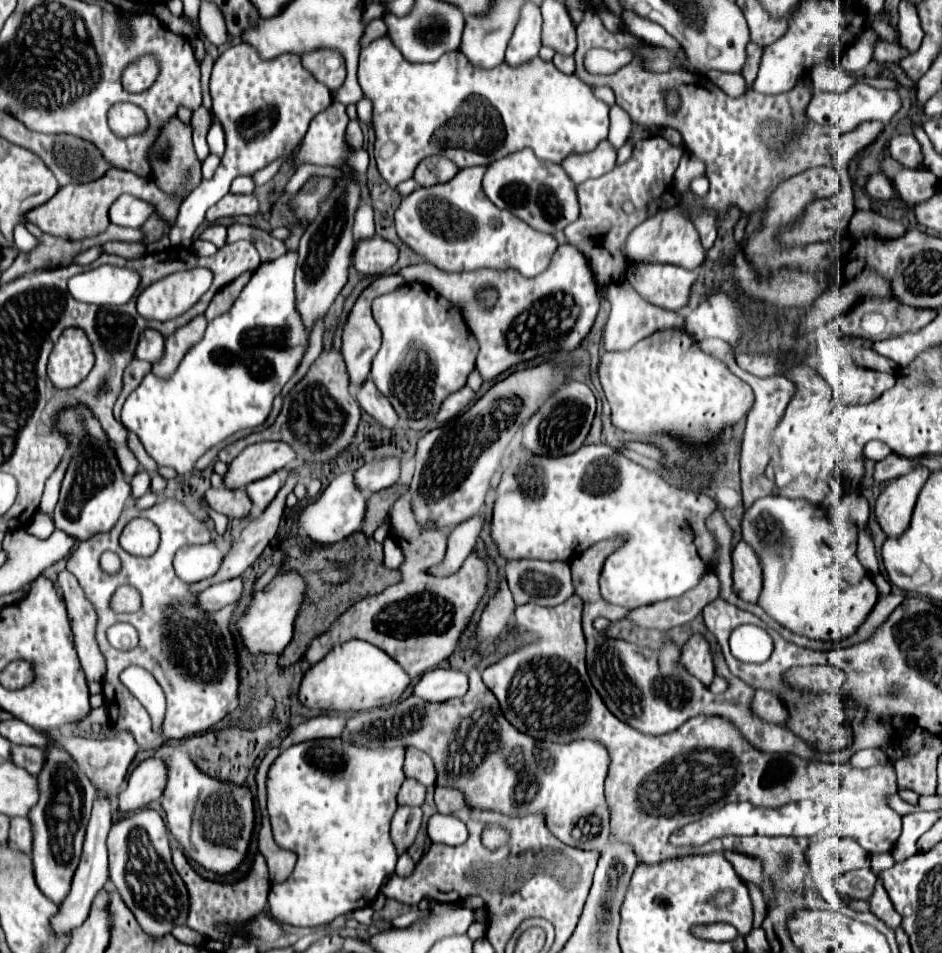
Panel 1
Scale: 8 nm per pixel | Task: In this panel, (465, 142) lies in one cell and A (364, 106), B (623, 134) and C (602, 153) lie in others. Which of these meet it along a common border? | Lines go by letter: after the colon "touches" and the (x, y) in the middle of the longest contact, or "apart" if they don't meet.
A: touches (371, 109)
B: touches (609, 122)
C: touches (584, 151)

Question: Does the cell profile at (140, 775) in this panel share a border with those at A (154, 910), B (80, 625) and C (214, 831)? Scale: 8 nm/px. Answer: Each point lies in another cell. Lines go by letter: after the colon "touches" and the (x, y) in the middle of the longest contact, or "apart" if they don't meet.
A: touches (138, 809)
B: apart
C: touches (165, 775)

